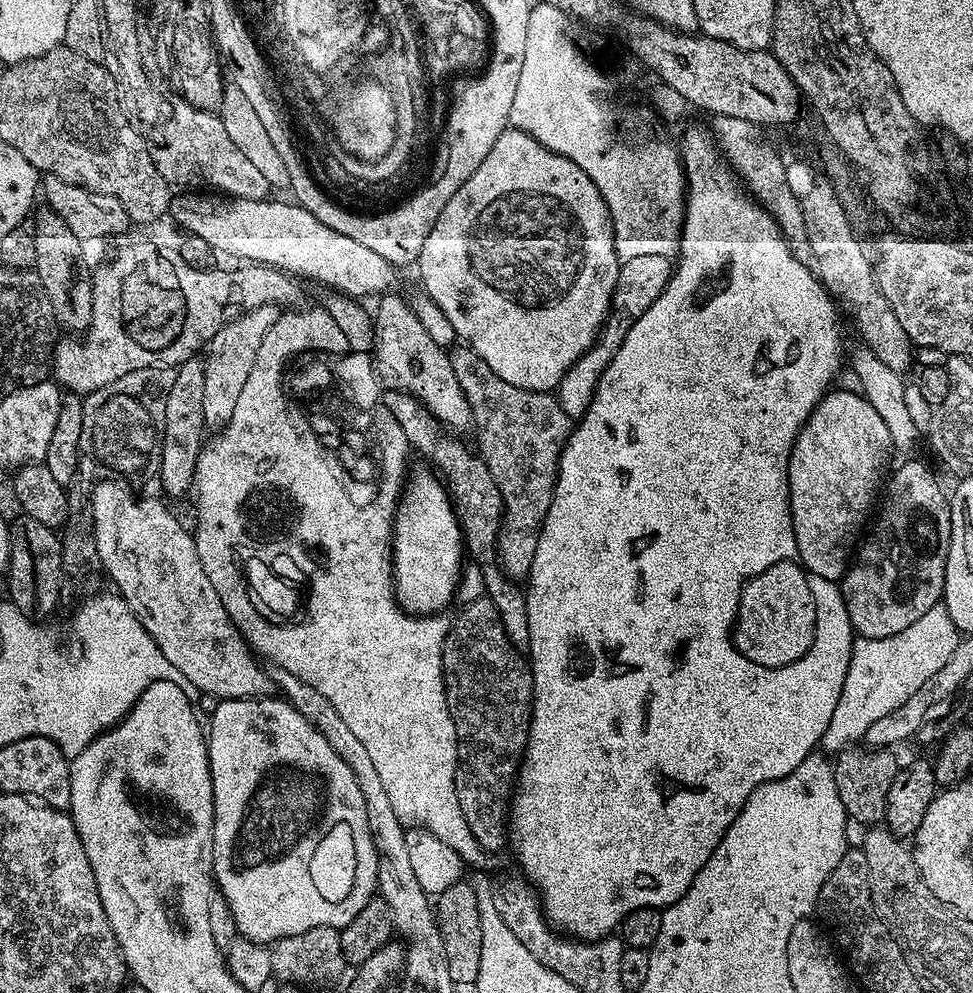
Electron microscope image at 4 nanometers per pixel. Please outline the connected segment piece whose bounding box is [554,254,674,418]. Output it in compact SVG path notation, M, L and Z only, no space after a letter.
M638 254L627 257L621 263L618 270L618 282L614 286L612 295L612 307L608 310L608 319L601 328L600 335L584 356L578 358L578 362L574 362L572 369L562 378L559 388L555 389L556 400L562 406L562 410L566 410L568 416L573 418L584 416L590 406L592 394L596 390L596 383L600 381L600 376L606 370L606 366L610 366L614 354L618 354L626 334L630 334L630 326L634 326L634 322L642 318L642 314L651 306L654 298L662 294L662 290L672 277L673 267L673 261L662 254Z

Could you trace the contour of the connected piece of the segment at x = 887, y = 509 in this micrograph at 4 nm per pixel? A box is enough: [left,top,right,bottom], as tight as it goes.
[838,460,954,638]

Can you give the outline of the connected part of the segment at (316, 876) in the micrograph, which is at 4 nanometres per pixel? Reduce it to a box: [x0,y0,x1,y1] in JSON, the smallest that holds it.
[206,696,378,945]

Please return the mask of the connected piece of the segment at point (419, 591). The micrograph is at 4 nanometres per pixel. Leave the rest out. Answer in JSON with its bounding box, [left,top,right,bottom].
[392,468,466,616]

